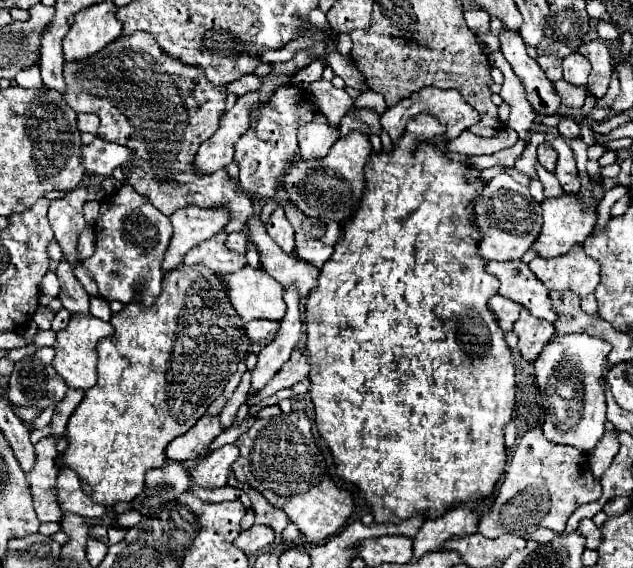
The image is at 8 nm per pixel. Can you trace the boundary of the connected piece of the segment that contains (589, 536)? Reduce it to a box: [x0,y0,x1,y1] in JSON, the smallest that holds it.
[578,518,600,548]

